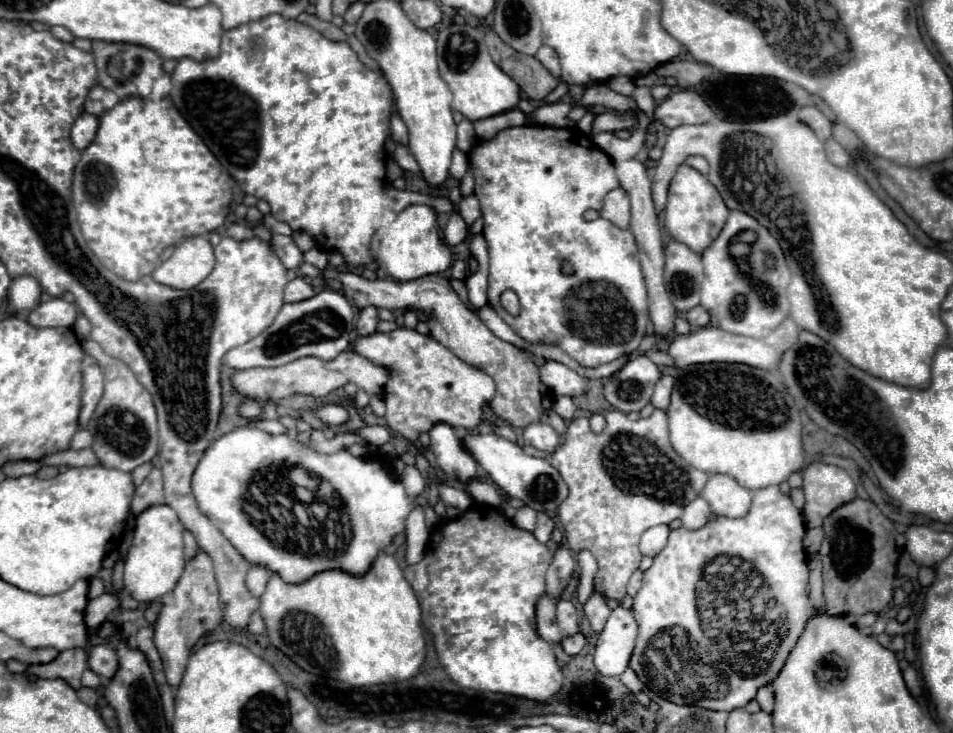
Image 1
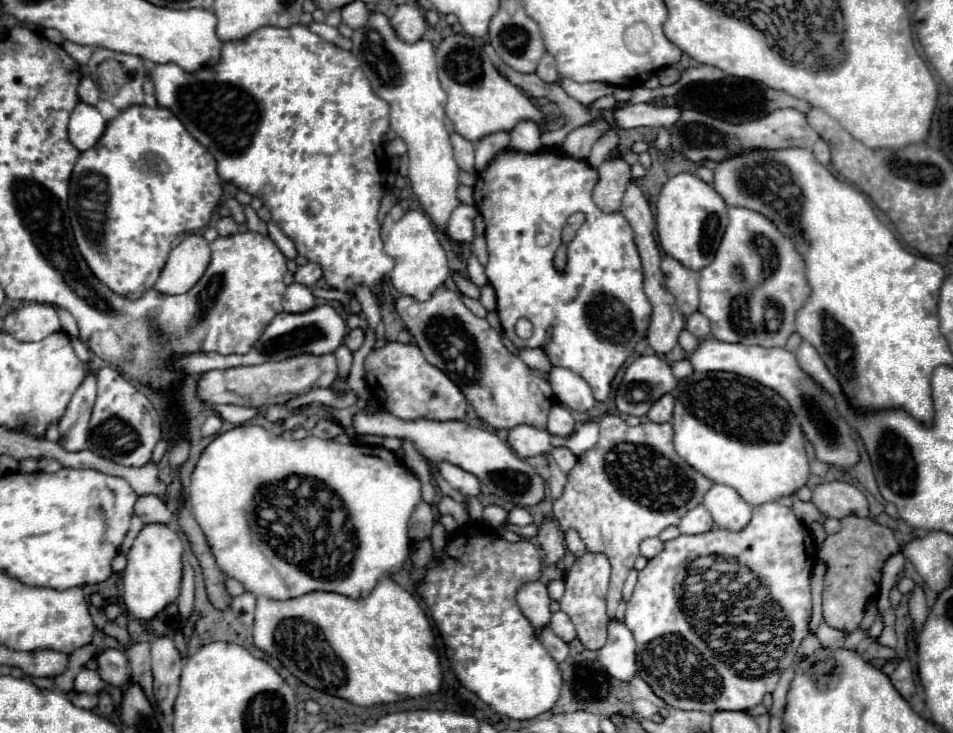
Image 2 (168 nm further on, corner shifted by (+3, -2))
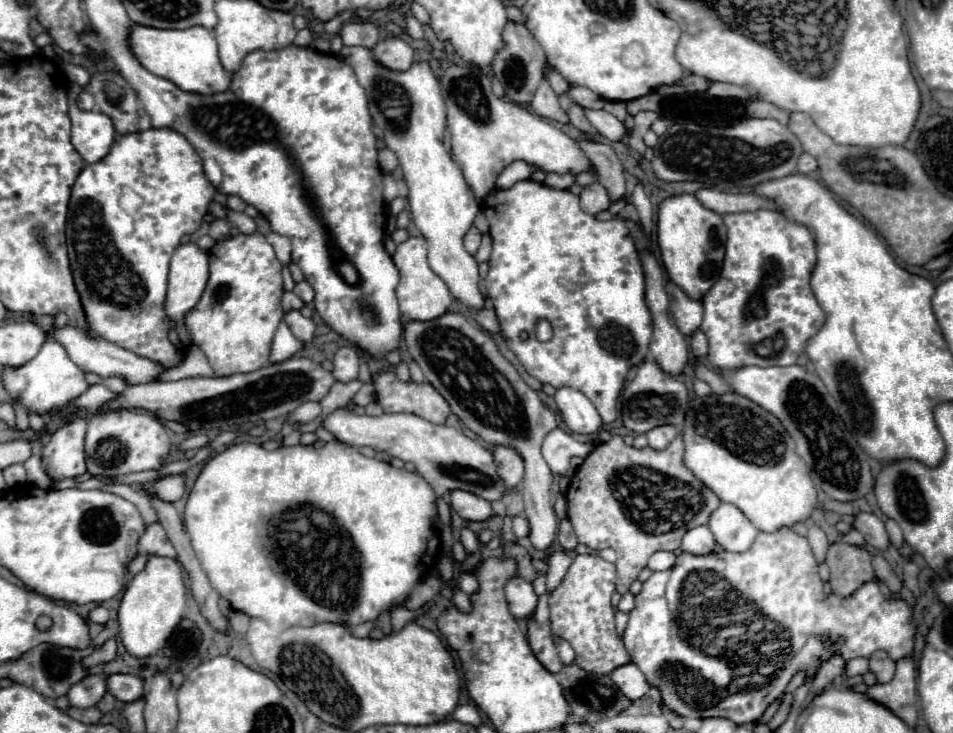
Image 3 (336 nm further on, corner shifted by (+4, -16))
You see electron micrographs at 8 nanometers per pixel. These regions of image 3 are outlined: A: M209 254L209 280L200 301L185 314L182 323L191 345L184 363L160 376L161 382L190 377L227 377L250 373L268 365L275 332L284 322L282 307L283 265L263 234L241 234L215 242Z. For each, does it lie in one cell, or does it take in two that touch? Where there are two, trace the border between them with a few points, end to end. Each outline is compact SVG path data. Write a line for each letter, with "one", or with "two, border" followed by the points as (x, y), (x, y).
A: two, border (191, 345), (195, 346), (205, 356), (215, 376)

